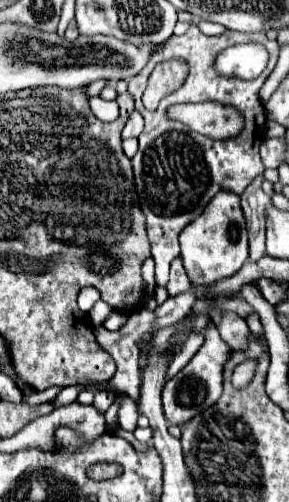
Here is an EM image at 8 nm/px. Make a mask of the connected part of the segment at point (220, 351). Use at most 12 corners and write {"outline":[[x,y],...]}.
{"outline":[[212,319],[204,345],[162,389],[172,425],[222,395],[230,347]]}

